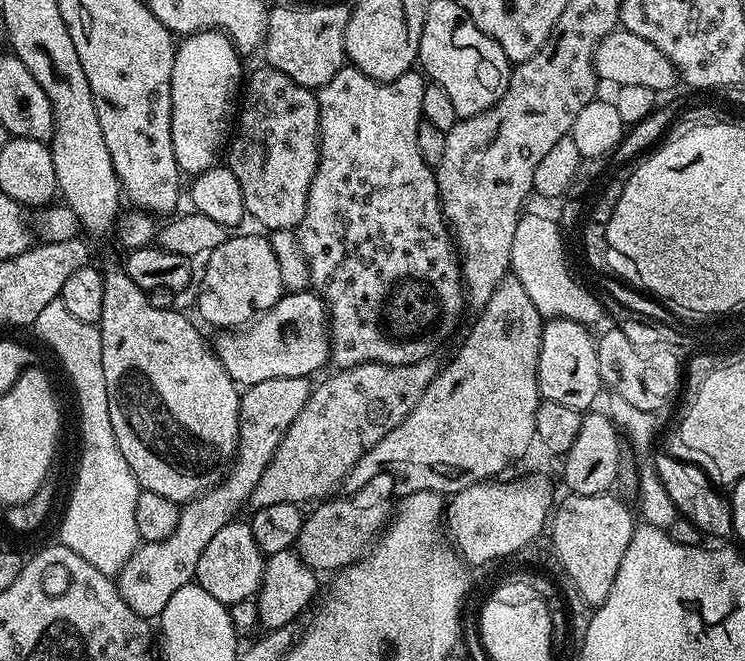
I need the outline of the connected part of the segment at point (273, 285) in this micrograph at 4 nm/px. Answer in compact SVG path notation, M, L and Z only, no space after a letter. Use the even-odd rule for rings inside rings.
M229 235L222 246L208 253L203 264L204 277L200 280L200 297L196 304L200 307L201 318L219 330L236 330L255 321L285 295L278 258L274 256L272 242L267 235Z

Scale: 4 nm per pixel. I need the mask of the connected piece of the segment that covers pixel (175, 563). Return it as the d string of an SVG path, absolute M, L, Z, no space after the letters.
M303 376L266 378L266 382L249 384L241 391L240 441L228 475L215 487L181 507L178 526L170 538L162 538L162 542L141 543L115 577L116 587L130 610L145 618L159 617L175 592L195 581L202 550L206 550L210 538L214 538L222 526L233 523L236 511L248 504L254 486L258 486L258 478L262 478L262 470L266 470L286 430L290 430L290 422L302 414L302 406L306 406L313 389L313 385L308 383Z

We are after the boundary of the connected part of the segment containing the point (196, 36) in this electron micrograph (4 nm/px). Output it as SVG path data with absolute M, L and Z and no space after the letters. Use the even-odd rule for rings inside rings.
M215 30L210 32L193 32L192 35L183 37L176 45L176 57L174 58L174 74L172 75L172 89L170 90L170 98L172 99L172 117L170 118L170 138L174 142L174 158L178 162L181 173L187 174L194 178L199 172L205 172L211 168L217 167L219 158L225 151L226 145L230 140L230 133L234 128L234 113L238 108L238 97L242 92L242 76L240 80L240 60L241 53L237 52L232 40L229 36Z

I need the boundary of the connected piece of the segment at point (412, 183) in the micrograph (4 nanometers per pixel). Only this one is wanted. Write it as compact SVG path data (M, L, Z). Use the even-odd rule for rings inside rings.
M345 66L338 70L338 74L334 74L334 78L330 78L330 82L326 82L316 92L316 101L318 102L318 110L320 111L320 161L314 170L314 178L310 182L310 194L306 202L306 214L302 214L302 222L294 230L296 233L296 241L302 250L302 254L306 258L306 262L310 266L310 278L312 279L311 287L317 296L324 301L324 307L328 310L328 327L330 329L330 360L337 369L353 368L359 364L387 364L395 366L398 364L416 364L420 360L427 360L433 355L435 348L440 348L452 336L452 331L456 328L456 323L460 320L460 315L466 309L466 293L464 290L464 278L460 271L460 254L454 243L454 237L448 227L448 221L444 219L444 211L440 205L440 191L436 185L436 173L433 165L427 164L422 158L422 154L418 154L418 126L422 122L422 94L426 80L419 71L413 70L402 74L393 80L375 80L366 74L362 74L362 70L351 66Z

